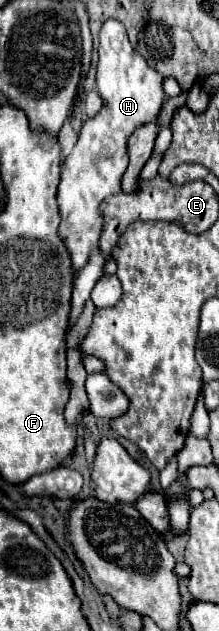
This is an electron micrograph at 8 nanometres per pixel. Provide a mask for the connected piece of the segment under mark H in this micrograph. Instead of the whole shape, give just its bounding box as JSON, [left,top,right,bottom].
[57,19,165,275]

